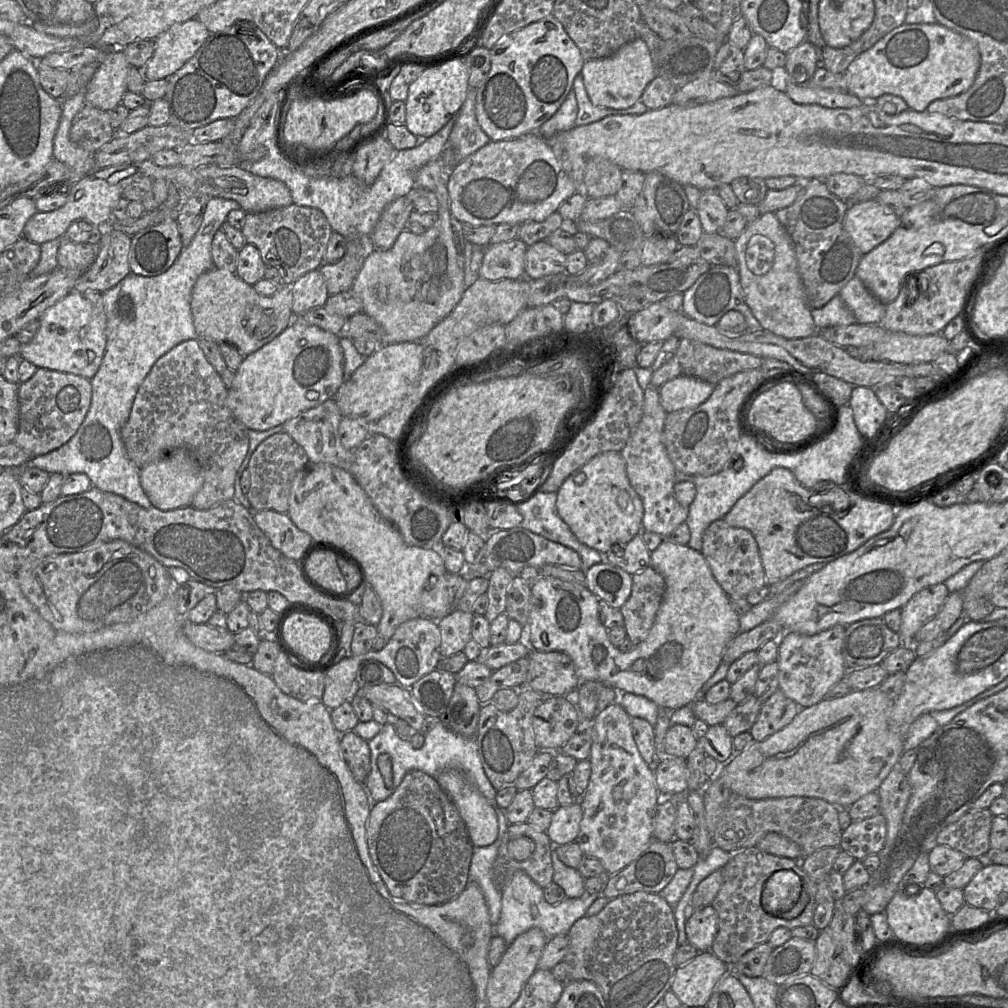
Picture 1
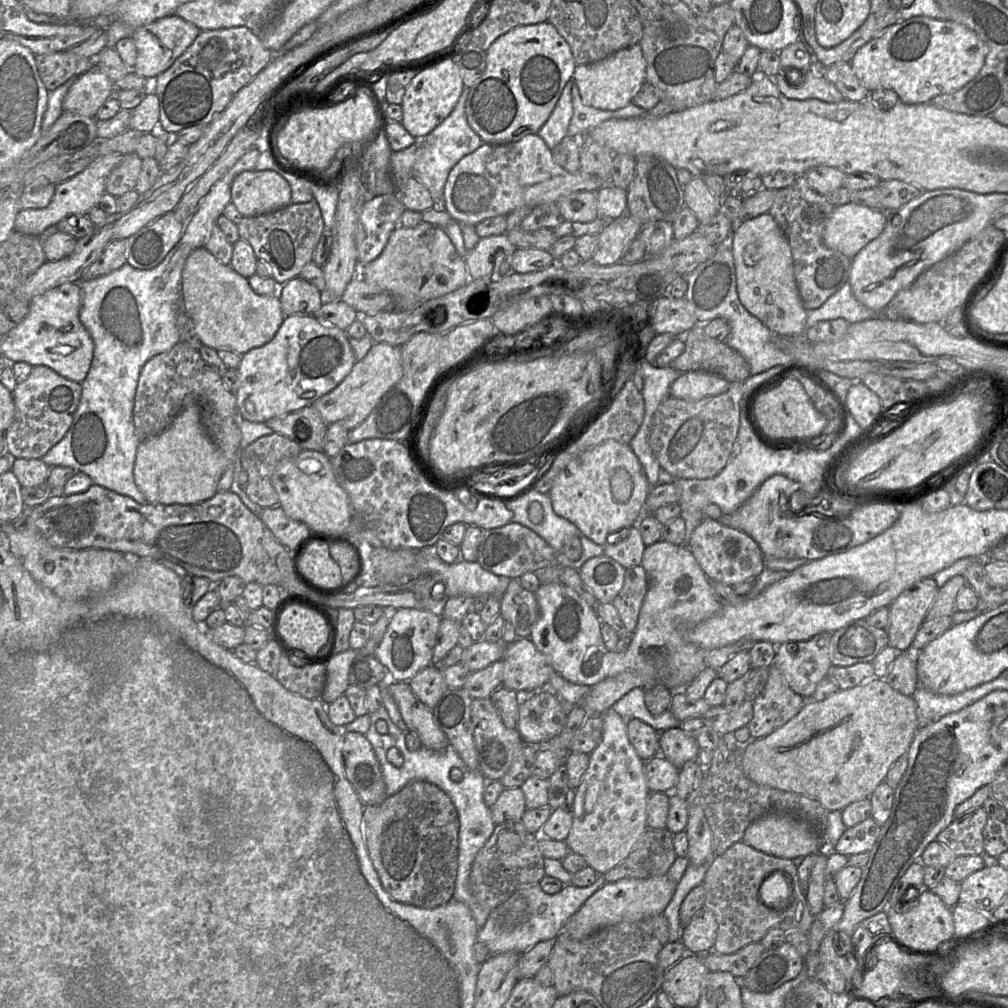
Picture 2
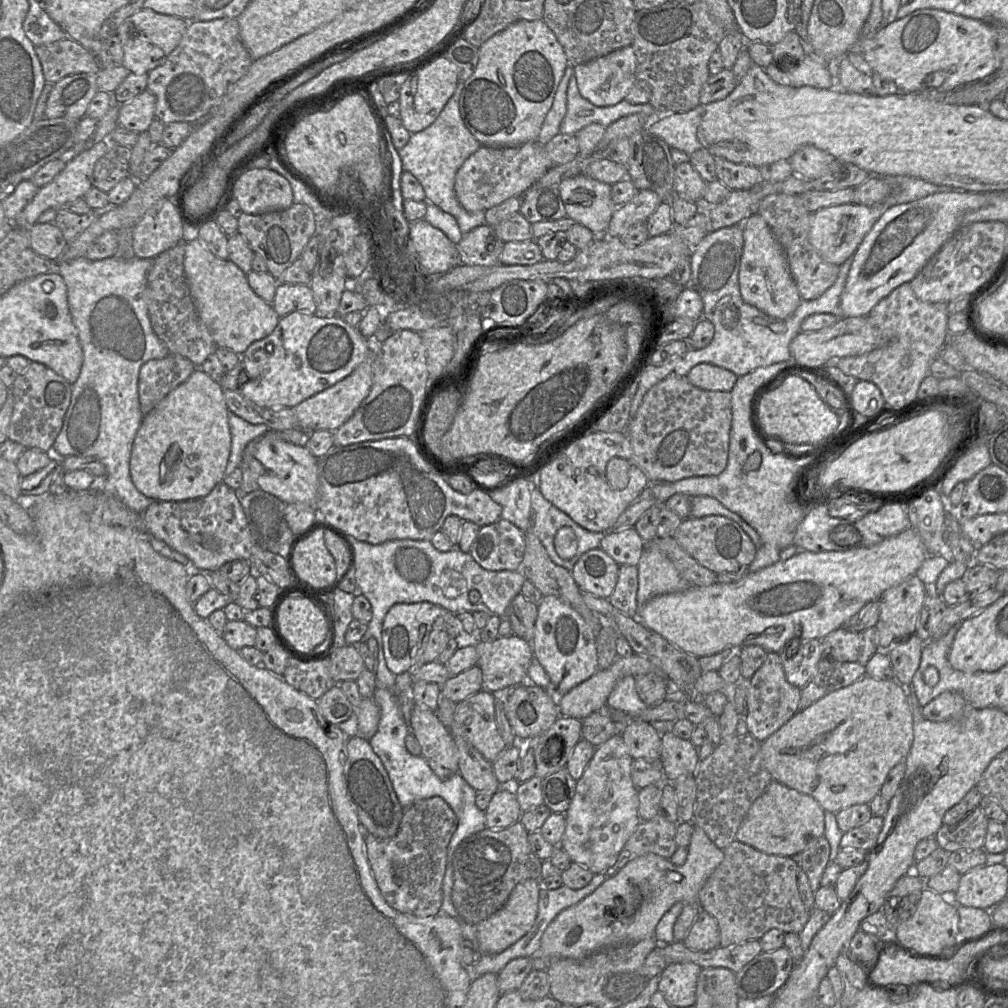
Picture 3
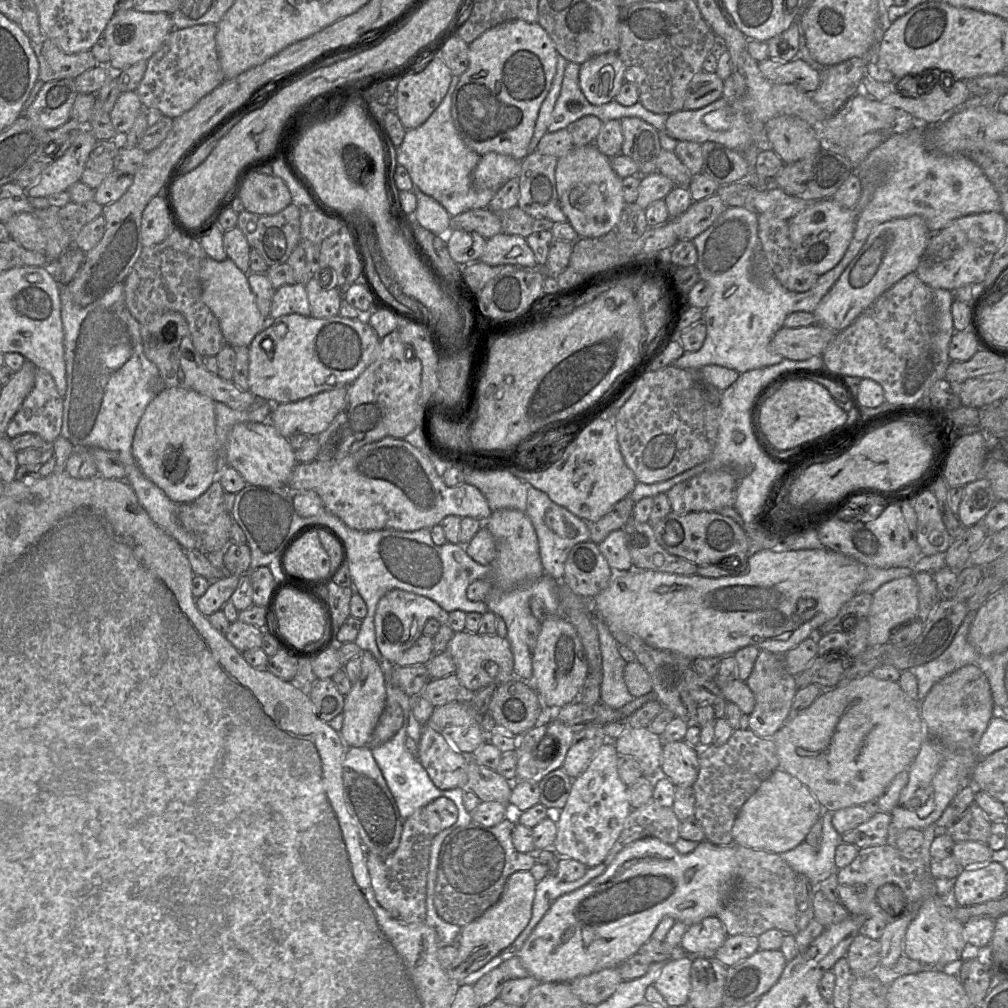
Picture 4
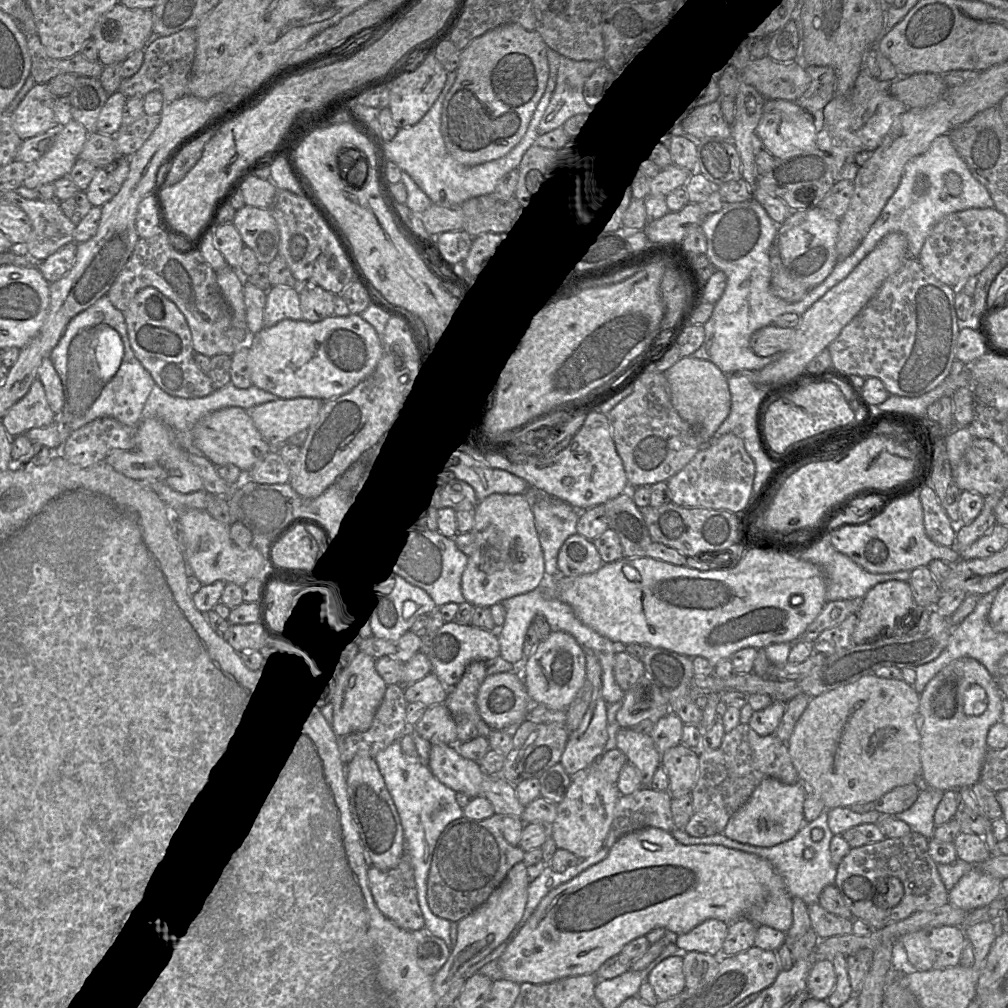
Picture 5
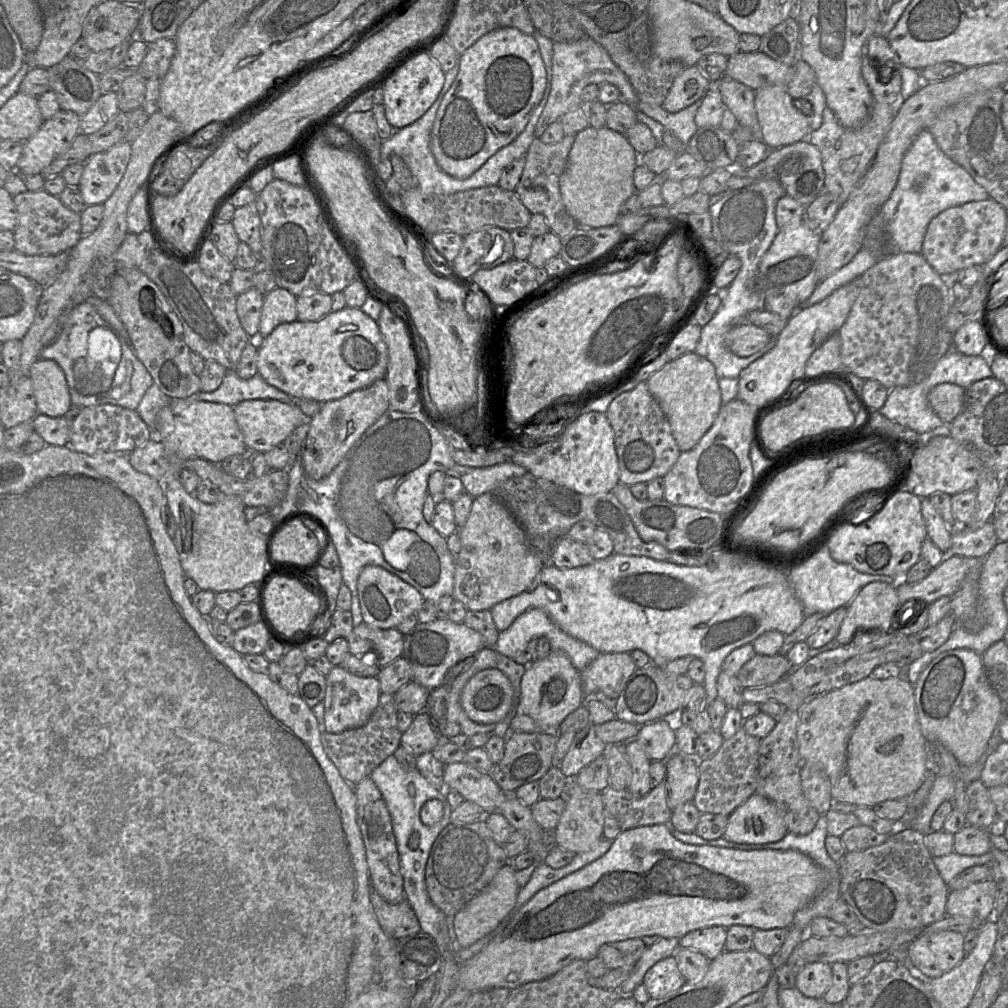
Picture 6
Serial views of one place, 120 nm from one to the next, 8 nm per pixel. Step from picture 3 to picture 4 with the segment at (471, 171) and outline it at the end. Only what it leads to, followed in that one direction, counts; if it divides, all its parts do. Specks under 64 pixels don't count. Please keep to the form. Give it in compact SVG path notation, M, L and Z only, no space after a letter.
M496 152L480 155L472 171L474 189L500 189L510 179L519 177L521 161Z

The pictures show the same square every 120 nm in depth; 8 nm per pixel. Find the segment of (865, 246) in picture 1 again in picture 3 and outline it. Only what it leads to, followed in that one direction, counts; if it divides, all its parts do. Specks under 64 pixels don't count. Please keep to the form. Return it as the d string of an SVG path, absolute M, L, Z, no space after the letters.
M845 203L819 209L812 213L809 241L823 260L842 265L853 255L883 212L866 205Z

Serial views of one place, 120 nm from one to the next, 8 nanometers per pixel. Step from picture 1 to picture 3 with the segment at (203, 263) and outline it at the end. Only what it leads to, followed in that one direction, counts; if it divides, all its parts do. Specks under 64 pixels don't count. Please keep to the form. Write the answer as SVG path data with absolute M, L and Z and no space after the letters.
M80 257L70 261L58 261L54 269L64 279L67 287L69 310L78 332L83 363L77 381L72 384L70 405L51 452L58 459L80 456L99 460L106 468L106 475L99 481L100 485L109 489L126 507L137 514L143 513L154 501L135 487L130 476L132 444L143 418L138 393L140 368L149 360L165 358L170 354L151 326L145 300L147 276L153 267L153 261L154 259L116 257L90 261L86 257Z

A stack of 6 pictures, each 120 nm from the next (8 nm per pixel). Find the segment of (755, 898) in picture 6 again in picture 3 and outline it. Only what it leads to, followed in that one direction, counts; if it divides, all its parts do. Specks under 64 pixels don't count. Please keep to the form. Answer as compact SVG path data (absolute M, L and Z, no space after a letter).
M695 824L687 849L686 861L680 866L647 854L607 876L590 895L561 911L548 925L541 938L539 955L582 959L605 948L653 937L659 920L674 904L698 904L699 891L724 858L723 850Z

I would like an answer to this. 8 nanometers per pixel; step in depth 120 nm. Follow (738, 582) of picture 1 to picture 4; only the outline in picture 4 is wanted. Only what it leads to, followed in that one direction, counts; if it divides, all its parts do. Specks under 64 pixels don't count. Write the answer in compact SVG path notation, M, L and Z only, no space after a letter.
M670 511L652 526L659 545L672 555L699 566L717 565L729 557L737 557L746 567L748 541L744 530L731 518L716 511L689 512L684 515Z

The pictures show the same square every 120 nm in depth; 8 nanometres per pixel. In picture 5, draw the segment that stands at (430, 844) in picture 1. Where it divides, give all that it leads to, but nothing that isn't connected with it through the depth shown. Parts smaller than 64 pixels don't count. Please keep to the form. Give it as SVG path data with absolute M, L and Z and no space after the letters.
M406 852L393 869L382 871L370 866L368 869L368 886L375 904L386 918L405 930L418 931L424 929L424 918L417 898L414 868L410 856Z

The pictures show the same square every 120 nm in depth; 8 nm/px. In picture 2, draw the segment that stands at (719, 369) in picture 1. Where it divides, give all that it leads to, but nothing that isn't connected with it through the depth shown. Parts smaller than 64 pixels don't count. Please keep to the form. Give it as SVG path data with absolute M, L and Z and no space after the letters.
M697 325L683 336L685 349L669 366L680 372L706 371L729 382L744 382L750 367L744 357L724 341L707 336Z

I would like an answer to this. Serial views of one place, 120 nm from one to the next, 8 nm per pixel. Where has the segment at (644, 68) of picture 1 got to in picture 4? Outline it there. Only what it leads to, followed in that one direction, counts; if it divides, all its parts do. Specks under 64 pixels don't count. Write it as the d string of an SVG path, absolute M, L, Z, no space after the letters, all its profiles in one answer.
M608 52L580 64L579 84L586 99L593 105L615 99L624 79L625 66L617 52Z

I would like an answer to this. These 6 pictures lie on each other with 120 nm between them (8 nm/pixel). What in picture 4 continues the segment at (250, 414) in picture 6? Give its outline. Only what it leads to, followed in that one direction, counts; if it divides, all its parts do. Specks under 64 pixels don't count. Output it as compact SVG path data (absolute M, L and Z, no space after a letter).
M347 387L323 391L302 400L284 404L273 404L268 421L285 438L294 434L317 436L325 431L344 405Z

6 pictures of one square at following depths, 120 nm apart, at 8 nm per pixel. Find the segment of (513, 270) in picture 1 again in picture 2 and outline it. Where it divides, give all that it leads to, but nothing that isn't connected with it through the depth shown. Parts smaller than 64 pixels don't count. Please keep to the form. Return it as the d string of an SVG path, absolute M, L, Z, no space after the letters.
M506 234L480 238L465 256L470 280L504 276L512 271L512 255L516 247Z

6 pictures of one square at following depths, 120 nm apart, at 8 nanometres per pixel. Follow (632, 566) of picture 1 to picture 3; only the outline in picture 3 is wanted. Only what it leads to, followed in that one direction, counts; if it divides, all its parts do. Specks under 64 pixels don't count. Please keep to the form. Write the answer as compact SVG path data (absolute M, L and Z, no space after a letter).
M634 527L622 528L605 532L599 548L619 566L637 566L644 548L644 541Z

